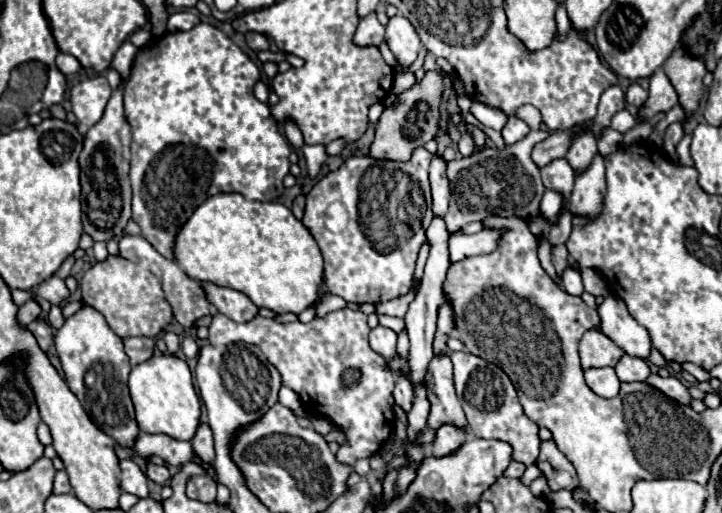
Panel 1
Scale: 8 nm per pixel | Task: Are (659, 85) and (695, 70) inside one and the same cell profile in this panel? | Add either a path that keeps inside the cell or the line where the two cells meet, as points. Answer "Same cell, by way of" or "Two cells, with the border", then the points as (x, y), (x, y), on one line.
Two cells, with the border (661, 68), (664, 70), (664, 73), (666, 73), (666, 75), (668, 76), (670, 83), (672, 83), (672, 87), (676, 90), (679, 103)

